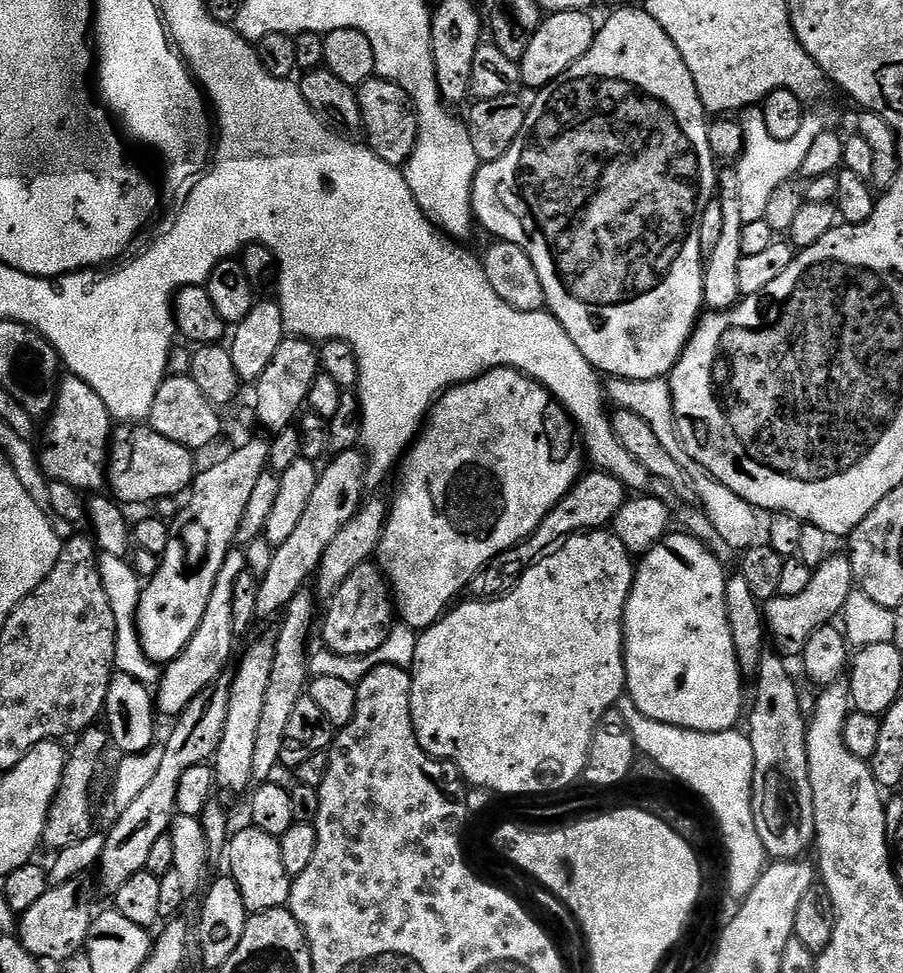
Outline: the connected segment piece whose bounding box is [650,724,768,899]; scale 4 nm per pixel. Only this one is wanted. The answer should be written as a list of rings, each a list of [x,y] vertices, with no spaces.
[[[672,724],[654,728],[654,734],[656,738],[650,754],[654,754],[666,768],[694,784],[700,792],[704,792],[720,814],[728,844],[732,848],[732,886],[728,890],[734,890],[734,894],[740,894],[744,899],[757,885],[768,862],[753,816],[754,754],[749,735],[743,731],[740,733],[736,728],[730,731],[700,732],[674,727]]]

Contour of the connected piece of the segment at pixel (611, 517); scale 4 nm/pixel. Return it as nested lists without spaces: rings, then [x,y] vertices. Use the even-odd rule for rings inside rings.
[[[588,470],[581,475],[573,488],[542,518],[542,522],[527,540],[515,544],[509,552],[499,557],[498,562],[483,568],[474,581],[475,595],[480,598],[495,598],[509,586],[519,580],[522,573],[533,564],[538,563],[543,556],[560,547],[569,536],[583,534],[589,530],[600,530],[611,525],[624,508],[626,489],[617,476],[612,476],[603,470]]]

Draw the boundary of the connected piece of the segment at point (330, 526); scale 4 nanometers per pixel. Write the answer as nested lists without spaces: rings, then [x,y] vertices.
[[[356,450],[337,452],[324,466],[325,468],[322,468],[317,475],[314,494],[310,494],[310,502],[305,512],[302,513],[298,526],[294,526],[294,534],[290,534],[290,538],[279,541],[275,545],[270,570],[264,578],[259,579],[254,611],[260,616],[272,616],[275,612],[277,614],[284,612],[291,599],[305,587],[304,579],[307,576],[309,579],[319,568],[322,554],[326,554],[326,546],[334,542],[338,530],[342,530],[342,526],[346,526],[346,522],[354,518],[354,514],[361,506],[360,495],[365,495],[366,492],[364,486],[365,457]]]

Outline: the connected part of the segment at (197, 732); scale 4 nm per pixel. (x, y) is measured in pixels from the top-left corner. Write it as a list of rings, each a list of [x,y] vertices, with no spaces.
[[[224,678],[217,679],[204,688],[193,701],[186,706],[168,741],[162,744],[164,753],[162,763],[158,765],[158,774],[150,781],[150,786],[130,802],[120,813],[116,825],[107,829],[104,838],[104,849],[100,855],[98,873],[100,872],[99,887],[105,888],[109,894],[115,894],[129,887],[128,883],[135,878],[139,872],[143,873],[148,867],[150,850],[154,842],[162,838],[171,829],[172,818],[176,812],[176,795],[182,782],[182,774],[195,764],[207,765],[216,755],[216,748],[220,745],[222,730],[226,726],[226,710],[230,702],[228,693],[229,681]]]

